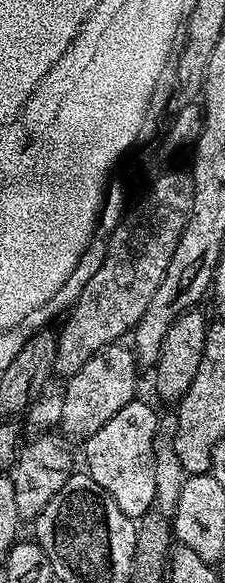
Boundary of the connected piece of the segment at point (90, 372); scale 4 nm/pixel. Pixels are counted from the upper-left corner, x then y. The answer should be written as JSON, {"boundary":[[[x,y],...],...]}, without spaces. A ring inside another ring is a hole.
{"boundary":[[[118,343],[99,351],[75,376],[65,381],[66,398],[63,402],[63,415],[59,429],[66,438],[90,437],[95,431],[99,431],[99,427],[103,427],[103,423],[107,423],[107,419],[111,419],[111,415],[123,411],[123,407],[127,407],[127,403],[131,403],[138,396],[137,359],[132,348],[125,346],[124,349],[123,346],[124,344]]]}

